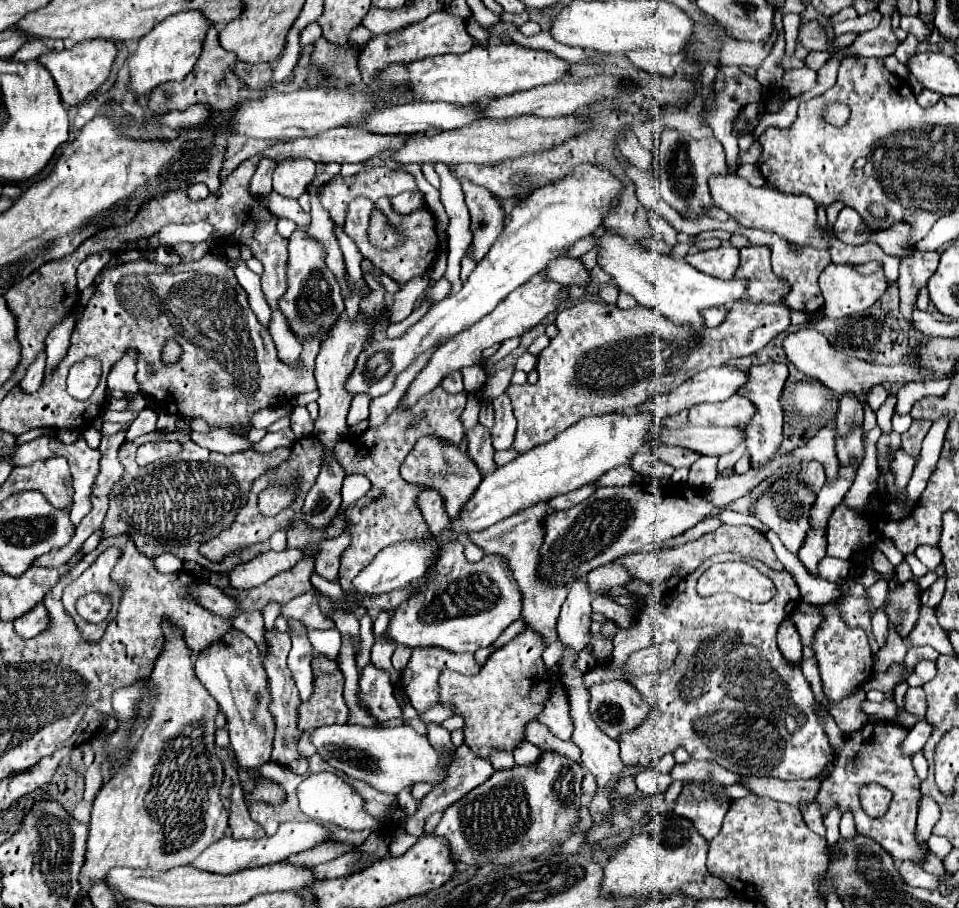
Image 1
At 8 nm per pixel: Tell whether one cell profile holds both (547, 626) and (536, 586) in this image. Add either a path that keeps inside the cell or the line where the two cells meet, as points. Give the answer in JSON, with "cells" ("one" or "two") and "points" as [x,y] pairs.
{"cells":"one","points":[[539,606]]}

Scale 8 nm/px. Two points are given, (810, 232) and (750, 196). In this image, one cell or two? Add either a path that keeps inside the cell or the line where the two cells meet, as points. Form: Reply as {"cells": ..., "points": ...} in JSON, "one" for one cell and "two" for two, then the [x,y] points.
{"cells":"one","points":[[780,214]]}

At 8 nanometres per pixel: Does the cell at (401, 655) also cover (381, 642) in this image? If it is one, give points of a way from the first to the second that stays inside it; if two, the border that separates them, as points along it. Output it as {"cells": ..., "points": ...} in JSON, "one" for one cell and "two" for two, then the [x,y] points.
{"cells":"two","points":[[397,644],[396,650],[392,655],[391,662],[393,668],[397,672],[401,672]]}

